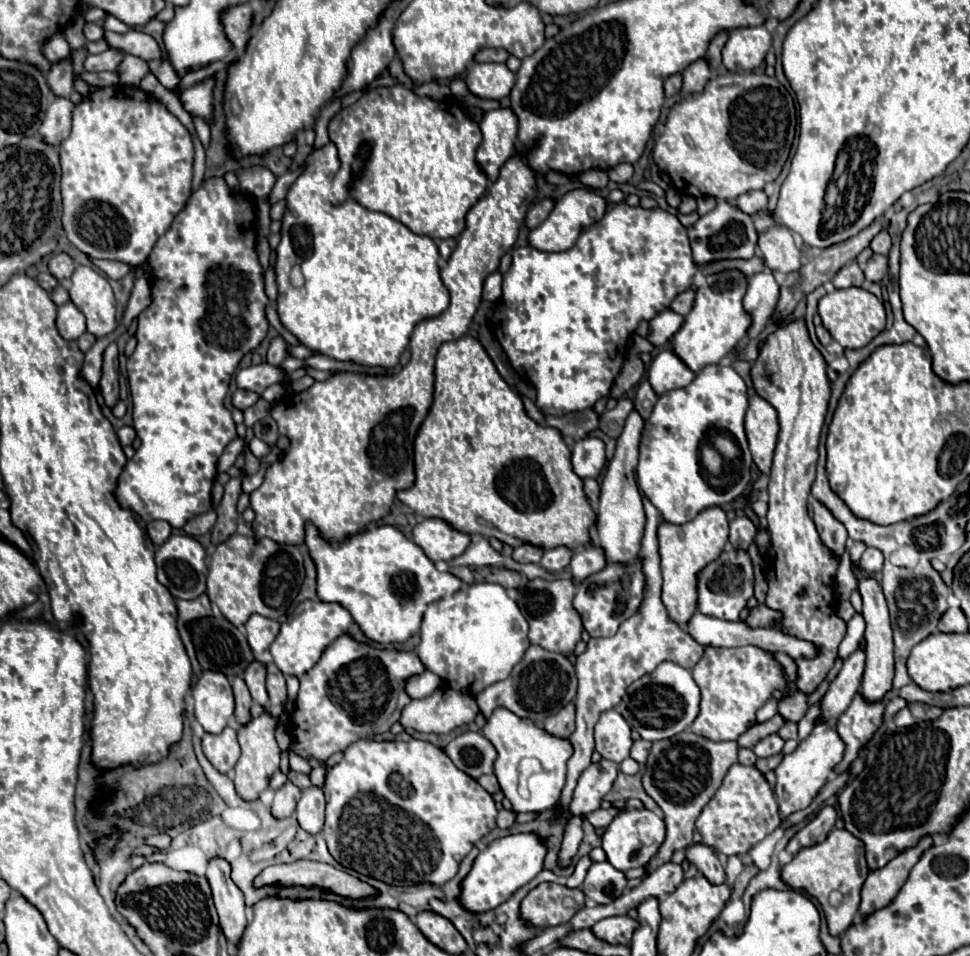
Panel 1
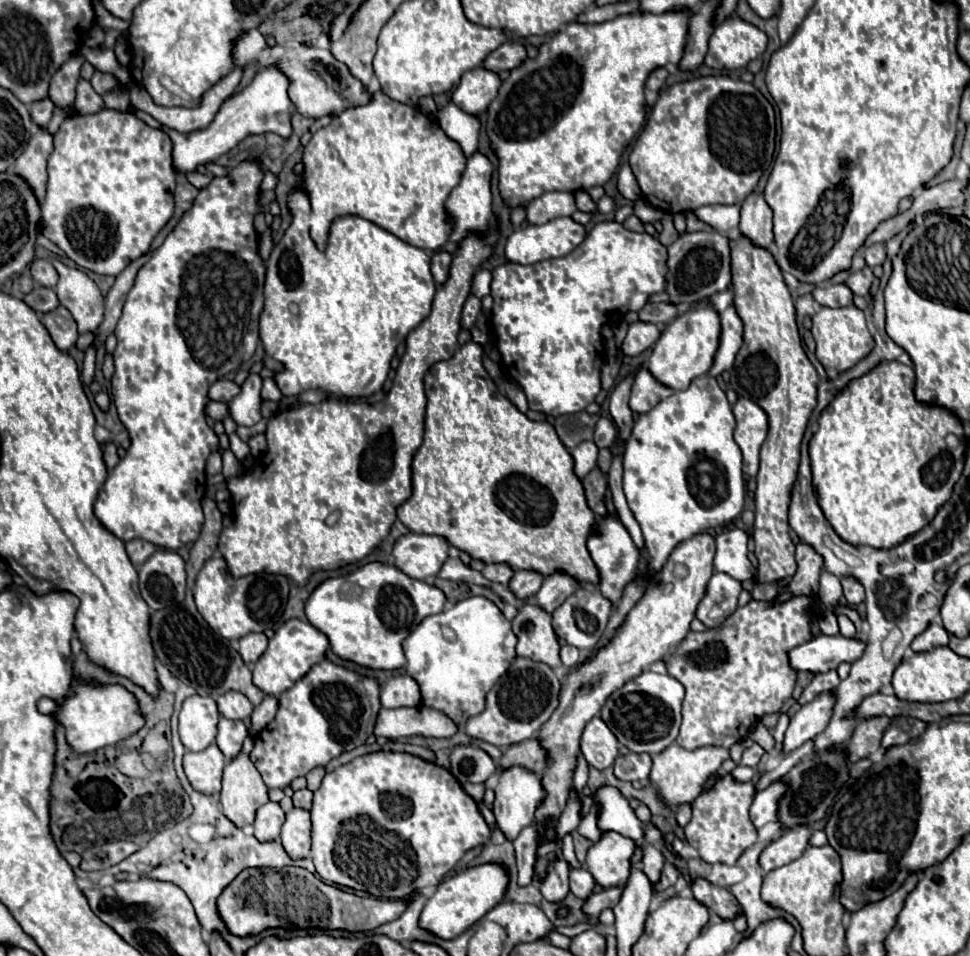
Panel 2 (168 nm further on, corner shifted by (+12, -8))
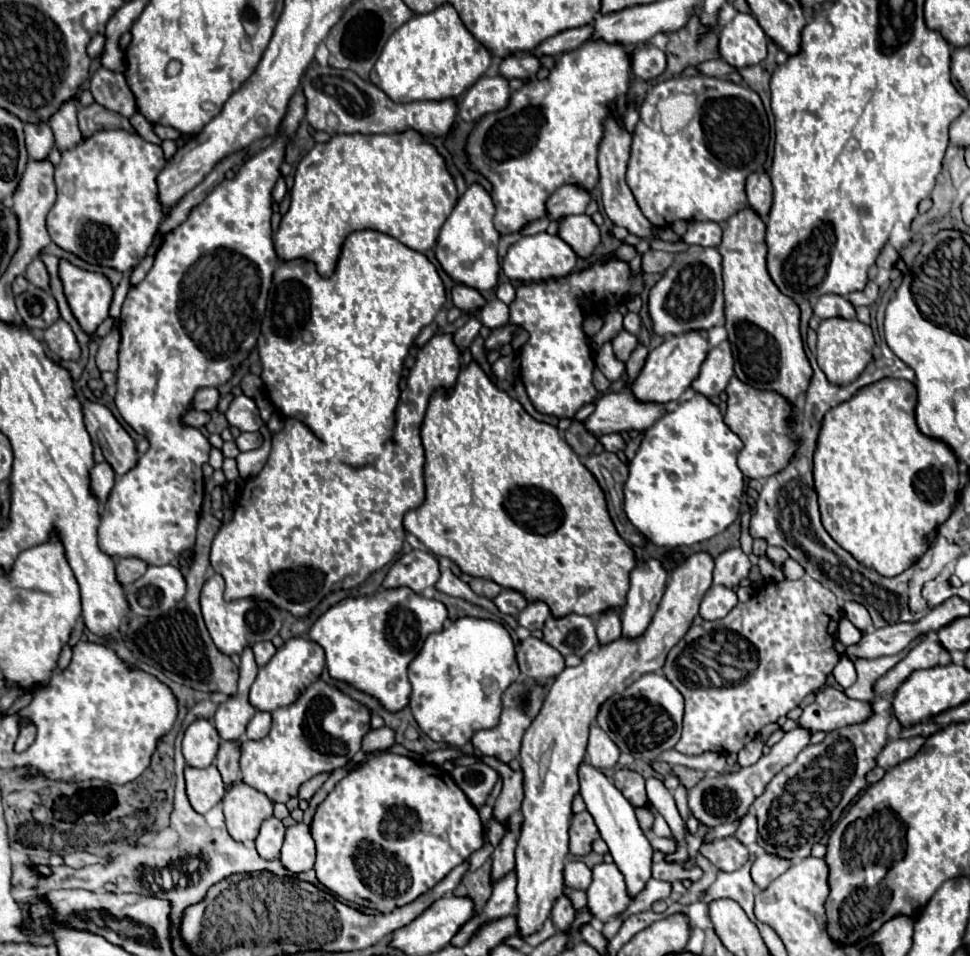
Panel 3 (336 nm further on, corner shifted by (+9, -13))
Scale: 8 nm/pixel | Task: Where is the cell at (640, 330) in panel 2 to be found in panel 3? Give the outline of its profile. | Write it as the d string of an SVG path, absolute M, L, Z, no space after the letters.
M621 331L621 333L613 339L615 357L625 363L625 361L631 357L635 345L639 345L639 339L637 339L633 333L629 333L629 331Z

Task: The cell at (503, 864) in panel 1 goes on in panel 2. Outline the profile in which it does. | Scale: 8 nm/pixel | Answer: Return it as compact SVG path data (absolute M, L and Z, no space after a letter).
M480 864L474 868L466 868L458 876L444 880L436 888L436 892L426 900L418 918L418 926L442 940L452 940L464 930L468 930L474 922L478 922L488 910L502 902L506 884L508 874L500 864Z

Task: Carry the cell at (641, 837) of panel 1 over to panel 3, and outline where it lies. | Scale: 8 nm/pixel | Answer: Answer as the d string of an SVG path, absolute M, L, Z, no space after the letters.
M599 863L593 867L593 883L587 889L587 907L601 923L617 917L627 909L631 899L625 891L623 873L615 863Z

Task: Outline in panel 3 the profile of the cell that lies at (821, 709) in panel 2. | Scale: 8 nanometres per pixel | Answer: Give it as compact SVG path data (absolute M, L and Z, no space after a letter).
M797 725L793 731L785 733L783 739L777 745L773 745L769 749L767 757L763 755L755 765L745 767L745 769L741 769L741 771L737 771L733 775L717 773L711 779L701 779L689 791L689 809L691 809L691 813L701 823L705 823L707 827L715 827L715 825L721 825L725 821L735 821L735 819L745 817L749 813L751 803L765 791L765 787L773 779L773 775L777 775L783 767L791 765L795 761L795 757L809 745L809 739L811 739L811 731L803 729L801 725Z

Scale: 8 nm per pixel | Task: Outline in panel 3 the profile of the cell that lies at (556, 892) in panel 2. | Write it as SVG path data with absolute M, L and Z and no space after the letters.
M565 893L559 899L555 899L555 905L551 909L551 919L559 929L567 929L573 923L575 909L573 909L571 899Z

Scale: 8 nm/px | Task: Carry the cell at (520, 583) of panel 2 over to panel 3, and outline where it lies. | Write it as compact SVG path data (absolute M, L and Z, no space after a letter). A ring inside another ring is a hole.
M503 589L497 597L495 597L495 603L497 603L497 607L503 611L503 613L509 613L509 615L513 615L513 617L517 617L519 615L519 611L523 611L525 607L527 607L527 599L525 599L525 595L523 593L519 593L519 591L513 591L513 589ZM513 607L517 607L519 611L513 611Z

